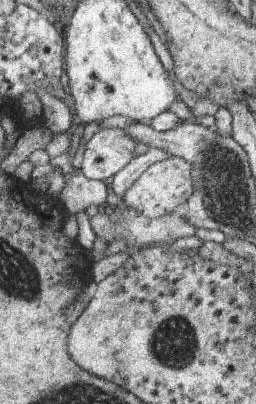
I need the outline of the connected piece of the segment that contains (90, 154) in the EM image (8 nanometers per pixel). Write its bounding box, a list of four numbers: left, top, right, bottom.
[77,129,139,180]

